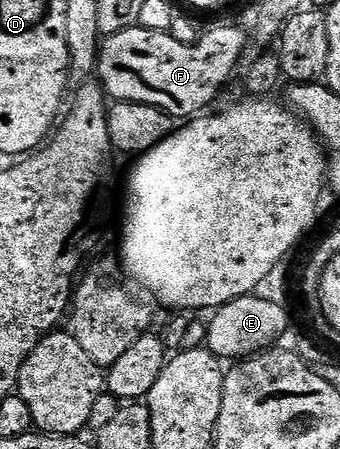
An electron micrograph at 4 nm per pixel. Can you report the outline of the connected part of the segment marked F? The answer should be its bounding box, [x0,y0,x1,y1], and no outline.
[96,24,247,120]

